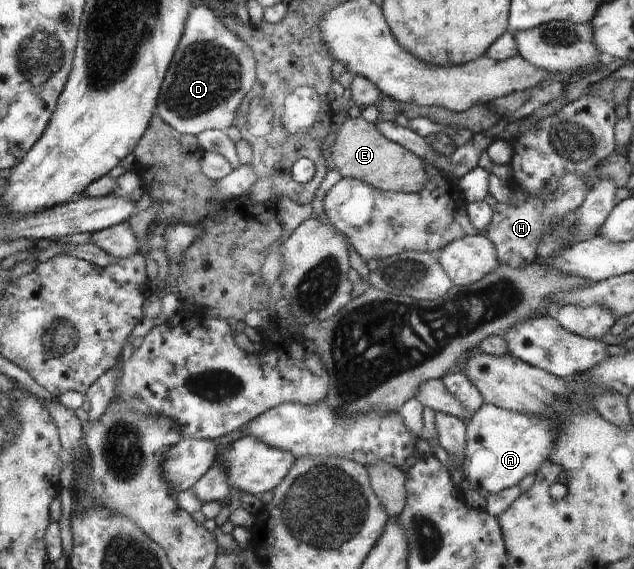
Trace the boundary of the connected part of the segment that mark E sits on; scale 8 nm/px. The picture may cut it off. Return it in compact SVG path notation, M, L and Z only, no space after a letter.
M348 117L339 127L334 144L331 145L332 167L338 168L340 176L358 179L383 191L395 193L417 193L428 183L428 166L411 150L396 141L388 140L379 132L376 124L369 123L361 117Z

